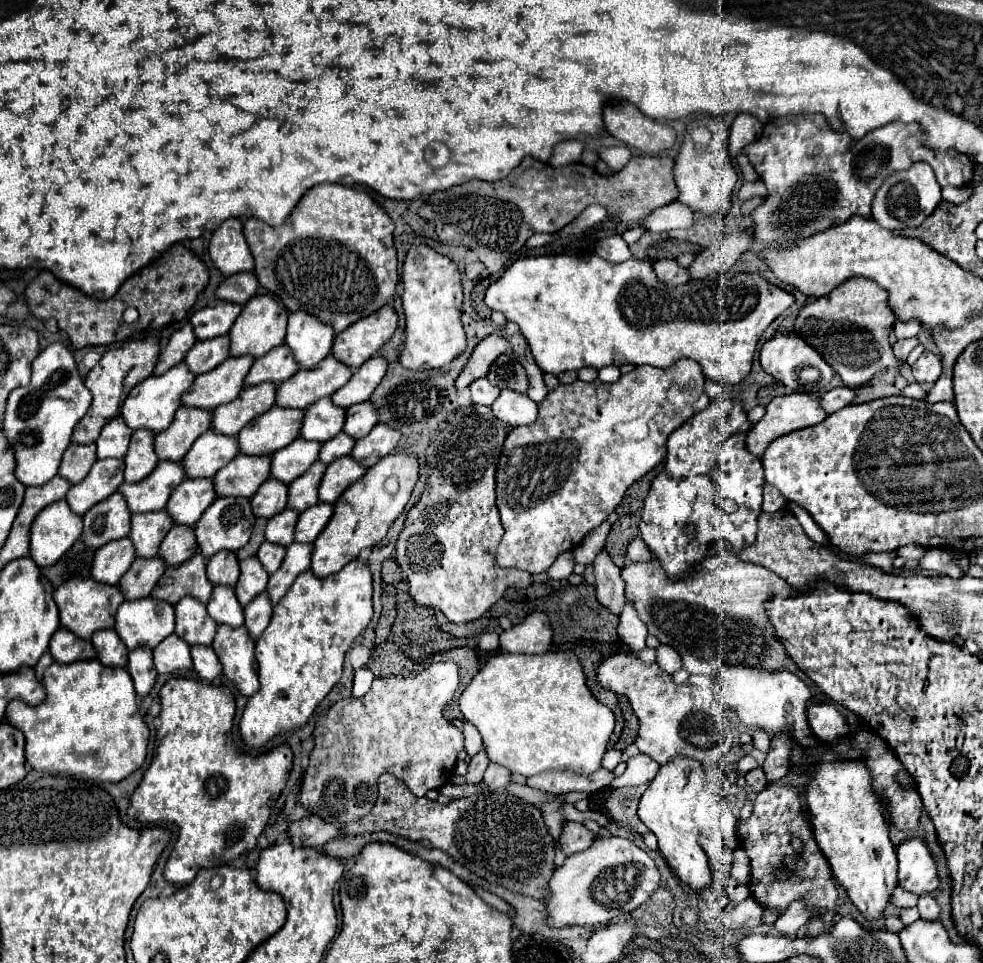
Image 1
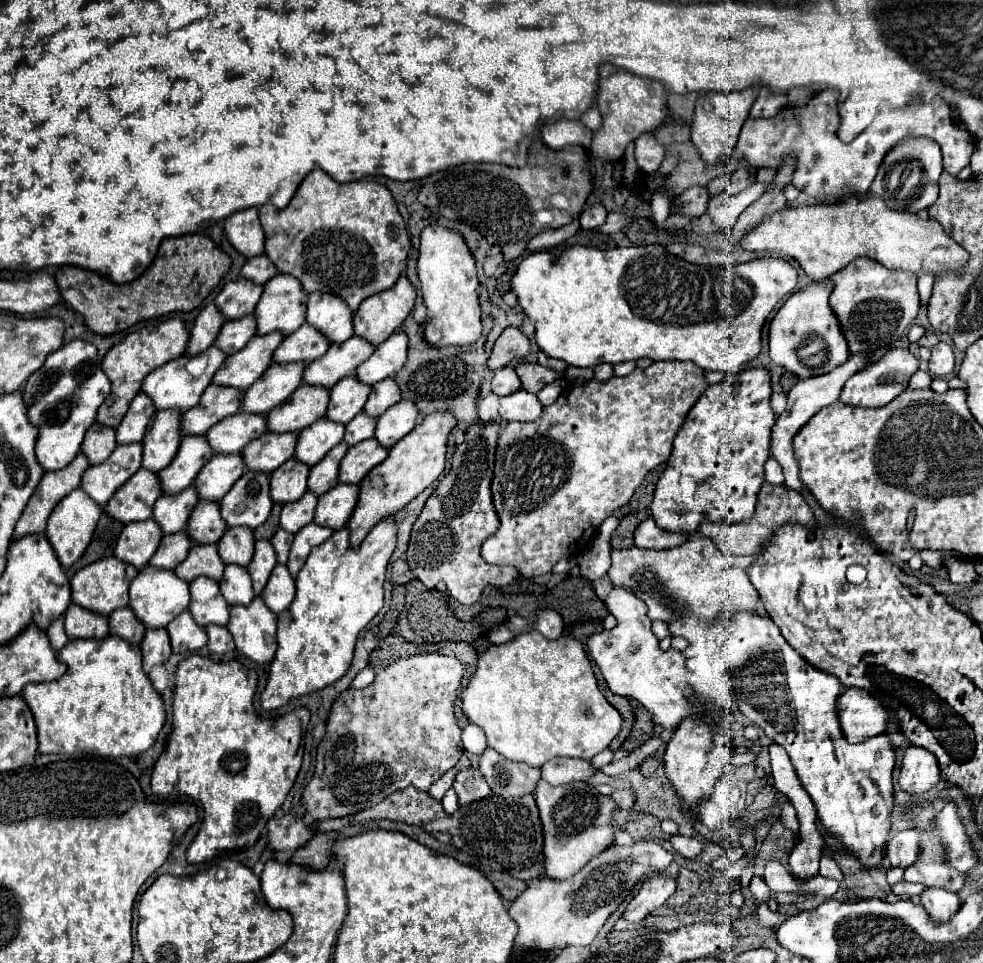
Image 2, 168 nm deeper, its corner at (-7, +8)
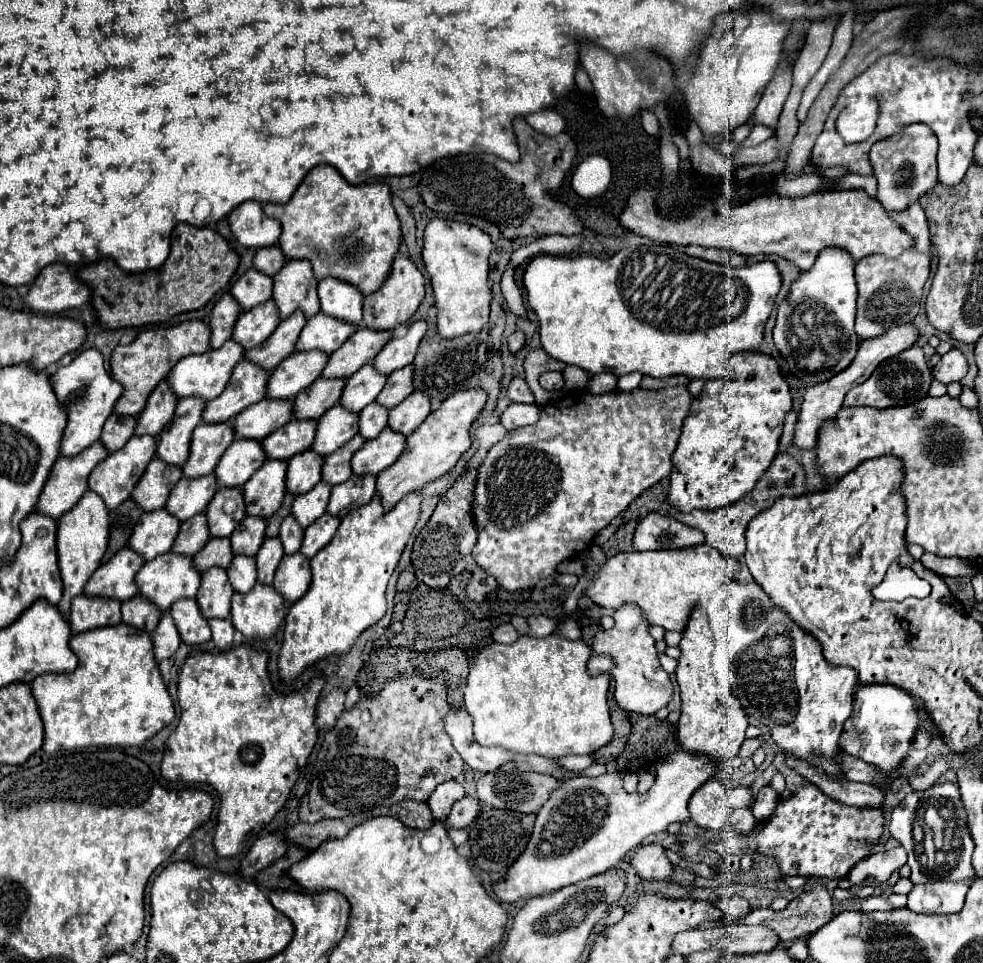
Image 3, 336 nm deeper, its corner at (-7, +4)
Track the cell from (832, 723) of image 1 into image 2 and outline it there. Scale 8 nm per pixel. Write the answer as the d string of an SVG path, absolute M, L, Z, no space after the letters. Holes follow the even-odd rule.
M845 689L837 701L837 713L839 713L839 723L843 729L843 735L849 743L861 743L867 737L883 733L887 727L887 721L889 721L887 707L865 689Z

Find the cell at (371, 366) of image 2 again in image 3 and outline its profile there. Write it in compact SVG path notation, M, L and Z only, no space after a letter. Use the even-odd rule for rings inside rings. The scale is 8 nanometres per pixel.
M415 321L411 323L411 327L407 329L407 335L401 339L391 339L381 351L379 355L373 359L375 369L383 375L391 375L393 371L409 365L415 359L419 341L423 339L427 331L427 323L425 321Z

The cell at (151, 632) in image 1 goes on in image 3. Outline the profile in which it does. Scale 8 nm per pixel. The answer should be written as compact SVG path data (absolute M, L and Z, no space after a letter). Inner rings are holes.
M167 551L167 553L163 553L163 555L147 561L147 563L139 569L135 581L137 581L139 593L141 593L143 597L147 597L149 601L153 601L161 611L167 611L177 599L195 597L195 595L197 595L199 581L201 581L201 573L195 569L191 557L179 555L179 553L173 553L173 551Z

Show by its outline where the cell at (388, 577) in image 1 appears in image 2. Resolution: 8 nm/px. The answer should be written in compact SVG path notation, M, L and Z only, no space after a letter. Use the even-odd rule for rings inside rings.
M403 559L395 561L393 567L391 567L391 581L397 583L397 585L405 585L405 583L409 583L411 579L415 579L415 575L411 573L409 565L407 565Z

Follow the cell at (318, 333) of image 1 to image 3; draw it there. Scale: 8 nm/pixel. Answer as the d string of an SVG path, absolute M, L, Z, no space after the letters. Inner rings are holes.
M325 277L323 281L319 281L319 299L323 313L347 323L361 323L363 295L355 285L339 281L335 277Z

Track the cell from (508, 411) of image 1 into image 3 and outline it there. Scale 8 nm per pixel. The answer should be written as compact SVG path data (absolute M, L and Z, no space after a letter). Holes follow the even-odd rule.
M511 403L505 413L501 415L501 425L507 431L513 431L517 427L535 425L539 419L539 407L537 405L523 405L523 403Z

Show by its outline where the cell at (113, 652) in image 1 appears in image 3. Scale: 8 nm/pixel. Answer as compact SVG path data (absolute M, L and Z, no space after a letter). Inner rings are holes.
M135 595L131 601L121 605L121 615L123 615L123 623L135 625L151 633L155 631L163 613L159 613L159 609L155 609L155 605L151 605L145 597Z

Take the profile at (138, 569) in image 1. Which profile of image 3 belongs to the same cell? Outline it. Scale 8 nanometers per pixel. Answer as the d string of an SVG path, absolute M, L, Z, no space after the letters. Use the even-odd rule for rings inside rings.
M197 513L195 517L191 517L191 521L181 523L181 531L175 539L173 549L175 549L175 553L193 557L199 549L205 547L207 541L209 541L207 517L205 517L205 513Z

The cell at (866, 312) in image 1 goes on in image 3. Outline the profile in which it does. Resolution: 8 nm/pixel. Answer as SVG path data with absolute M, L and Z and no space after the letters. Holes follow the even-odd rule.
M907 251L895 259L869 255L855 265L855 279L859 289L857 299L857 321L855 331L861 339L871 339L881 335L895 323L909 323L919 313L919 299L923 295L923 285L929 277L931 255L919 251Z

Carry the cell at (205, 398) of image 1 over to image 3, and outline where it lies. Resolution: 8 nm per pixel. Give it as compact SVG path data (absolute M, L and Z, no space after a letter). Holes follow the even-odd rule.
M293 313L291 317L287 317L287 321L279 323L279 327L271 333L267 341L251 351L245 351L245 359L261 365L267 371L273 371L283 359L287 359L295 351L295 343L305 323L307 317L303 317L303 313Z

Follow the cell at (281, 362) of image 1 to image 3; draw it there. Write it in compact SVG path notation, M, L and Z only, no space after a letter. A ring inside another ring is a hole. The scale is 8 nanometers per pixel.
M321 311L307 321L305 329L301 331L295 351L321 349L325 353L333 353L353 333L355 329L351 329L351 325L343 325L343 321L331 321L331 317L325 317L325 313Z

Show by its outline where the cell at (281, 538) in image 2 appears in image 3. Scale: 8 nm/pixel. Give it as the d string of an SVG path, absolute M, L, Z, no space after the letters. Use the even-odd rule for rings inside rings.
M287 515L285 521L281 523L281 533L279 533L279 539L281 539L283 549L285 549L287 555L289 555L289 553L295 553L295 551L301 549L303 533L305 533L303 527L301 527L291 515Z

